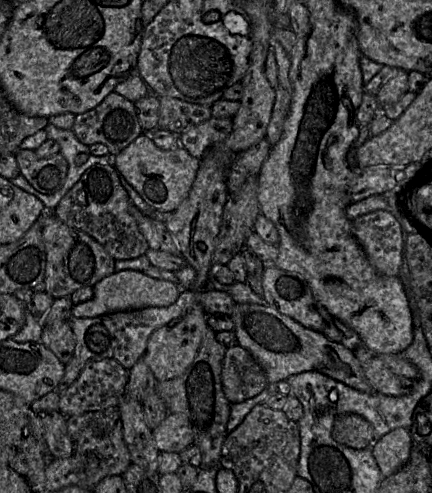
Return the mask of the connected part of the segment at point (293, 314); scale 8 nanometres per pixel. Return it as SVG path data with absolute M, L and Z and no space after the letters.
M266 265L262 278L264 304L289 316L303 327L319 332L334 342L345 342L343 333L336 327L334 317L314 297L306 280L299 274Z

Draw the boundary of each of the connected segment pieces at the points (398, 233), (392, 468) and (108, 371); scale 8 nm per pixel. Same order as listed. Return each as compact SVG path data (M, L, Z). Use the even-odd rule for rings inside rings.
M377 210L351 221L351 231L371 265L381 274L398 276L403 262L405 234L388 210Z
M394 429L378 440L370 448L383 477L398 471L409 459L413 446L409 429Z
M105 358L86 363L74 383L60 393L59 412L65 417L118 408L125 394L128 371L116 360Z

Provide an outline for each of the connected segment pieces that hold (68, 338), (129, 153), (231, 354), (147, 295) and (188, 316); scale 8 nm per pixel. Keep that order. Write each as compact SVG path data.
M67 320L43 325L40 342L66 365L75 349L75 337Z
M143 133L115 156L114 167L148 205L172 213L191 190L199 164L200 159L191 156L185 148L162 150Z
M238 344L226 349L221 382L225 397L231 404L255 397L269 384L257 360Z
M135 270L116 271L93 286L93 297L73 305L71 315L76 318L92 318L119 311L133 311L149 307L167 307L175 303L181 293L180 286L165 280L149 277Z
M200 304L193 305L184 315L156 329L149 337L142 360L152 371L156 381L181 376L197 355L207 329L208 315Z

